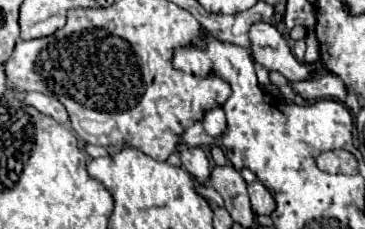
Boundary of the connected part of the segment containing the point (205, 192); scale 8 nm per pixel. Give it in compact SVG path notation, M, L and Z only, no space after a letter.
M197 184L195 191L201 196L205 197L208 201L213 200L218 206L224 207L224 200L220 194L211 186L205 187Z

